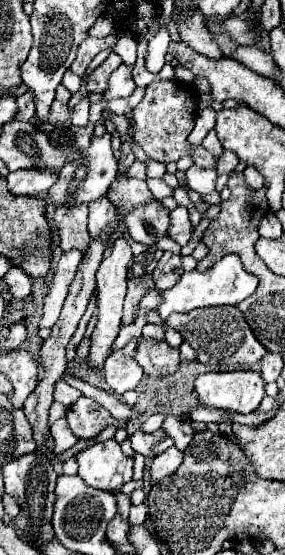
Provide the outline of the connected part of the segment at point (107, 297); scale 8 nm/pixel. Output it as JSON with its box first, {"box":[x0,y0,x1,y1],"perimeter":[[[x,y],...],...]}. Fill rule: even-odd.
{"box":[89,236,133,366],"perimeter":[[[119,236],[113,244],[111,256],[105,258],[97,270],[97,290],[99,290],[99,304],[97,304],[97,326],[93,330],[91,336],[91,350],[89,350],[89,362],[93,366],[103,366],[103,362],[107,360],[109,352],[111,352],[111,344],[121,328],[121,310],[123,310],[123,300],[125,300],[125,292],[127,292],[127,264],[133,260],[133,252],[129,246],[129,240],[123,236]]]}

